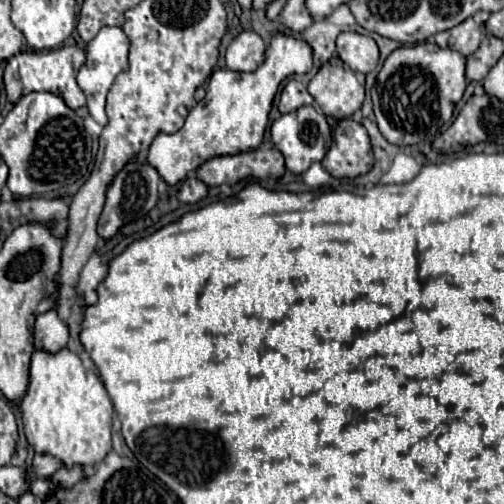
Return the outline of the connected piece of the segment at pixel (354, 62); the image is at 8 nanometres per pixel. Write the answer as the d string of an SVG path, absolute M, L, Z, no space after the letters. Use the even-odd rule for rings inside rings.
M341 32L337 38L337 54L339 58L355 72L367 74L377 68L379 48L371 36L363 36L357 32Z

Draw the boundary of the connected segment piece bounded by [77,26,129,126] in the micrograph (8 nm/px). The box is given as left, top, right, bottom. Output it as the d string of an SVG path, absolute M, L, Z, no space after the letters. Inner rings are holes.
M101 28L97 32L97 36L87 44L87 60L85 64L81 66L81 70L77 72L77 84L81 86L81 90L85 92L87 96L87 108L89 108L89 114L91 118L99 124L99 126L105 126L107 124L107 114L105 114L105 96L115 80L115 76L119 72L125 72L127 70L127 54L129 54L129 40L125 36L125 32L121 28Z

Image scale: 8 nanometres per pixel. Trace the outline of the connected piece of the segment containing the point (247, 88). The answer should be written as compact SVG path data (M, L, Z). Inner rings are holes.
M273 34L267 50L265 62L249 74L233 70L215 70L207 84L207 94L203 104L197 104L185 118L183 128L175 134L157 134L155 142L149 148L149 164L157 168L161 178L167 184L177 184L187 176L187 172L197 170L205 160L223 154L237 154L255 150L265 134L269 122L269 110L277 94L279 84L291 74L305 74L313 66L313 52L305 40Z

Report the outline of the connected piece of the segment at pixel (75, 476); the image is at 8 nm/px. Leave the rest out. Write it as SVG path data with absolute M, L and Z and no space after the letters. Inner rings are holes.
M73 466L71 469L61 468L52 477L52 482L60 487L71 487L76 484L82 476L82 467Z

